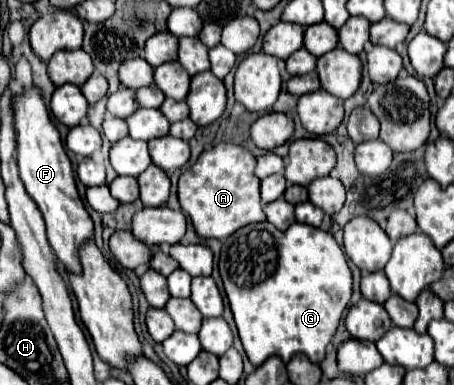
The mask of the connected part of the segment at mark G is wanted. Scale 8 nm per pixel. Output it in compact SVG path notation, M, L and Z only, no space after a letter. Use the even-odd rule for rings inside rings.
M267 220L249 224L223 242L219 272L239 338L253 366L261 366L269 356L279 356L283 362L289 362L295 354L305 354L315 364L325 358L325 348L351 300L351 270L343 250L329 232L301 222L295 222L287 232L275 230Z

